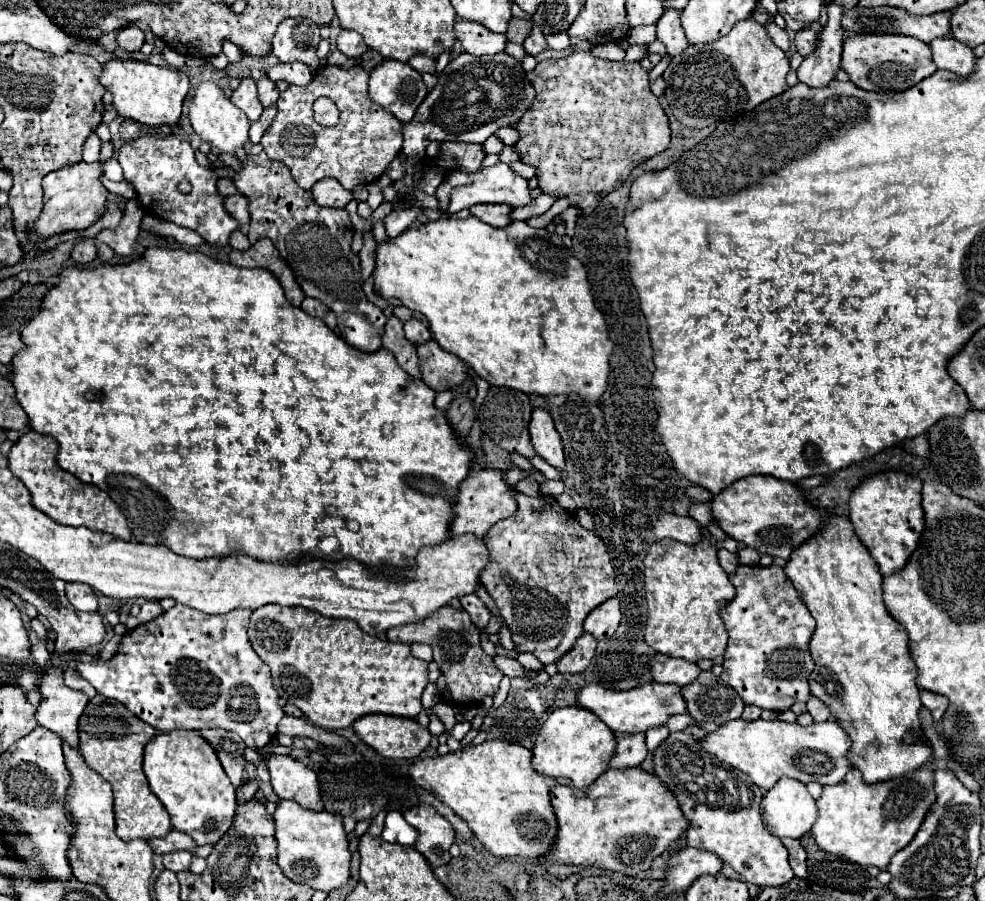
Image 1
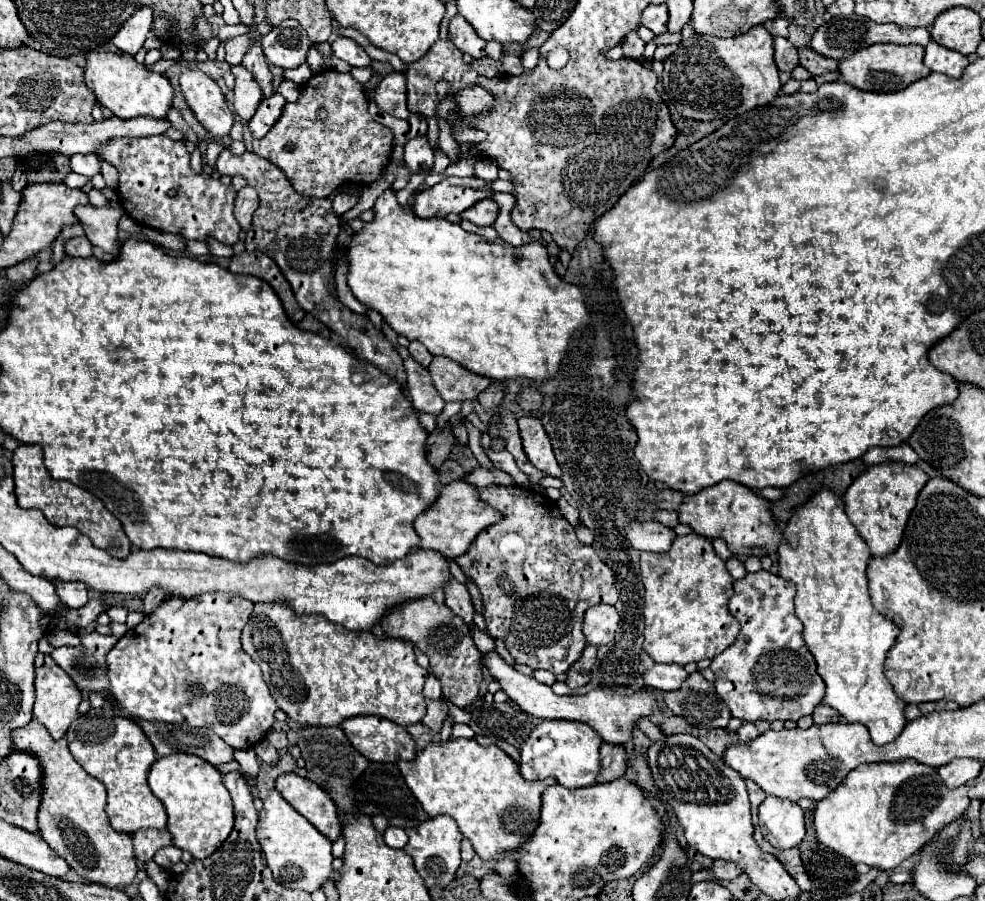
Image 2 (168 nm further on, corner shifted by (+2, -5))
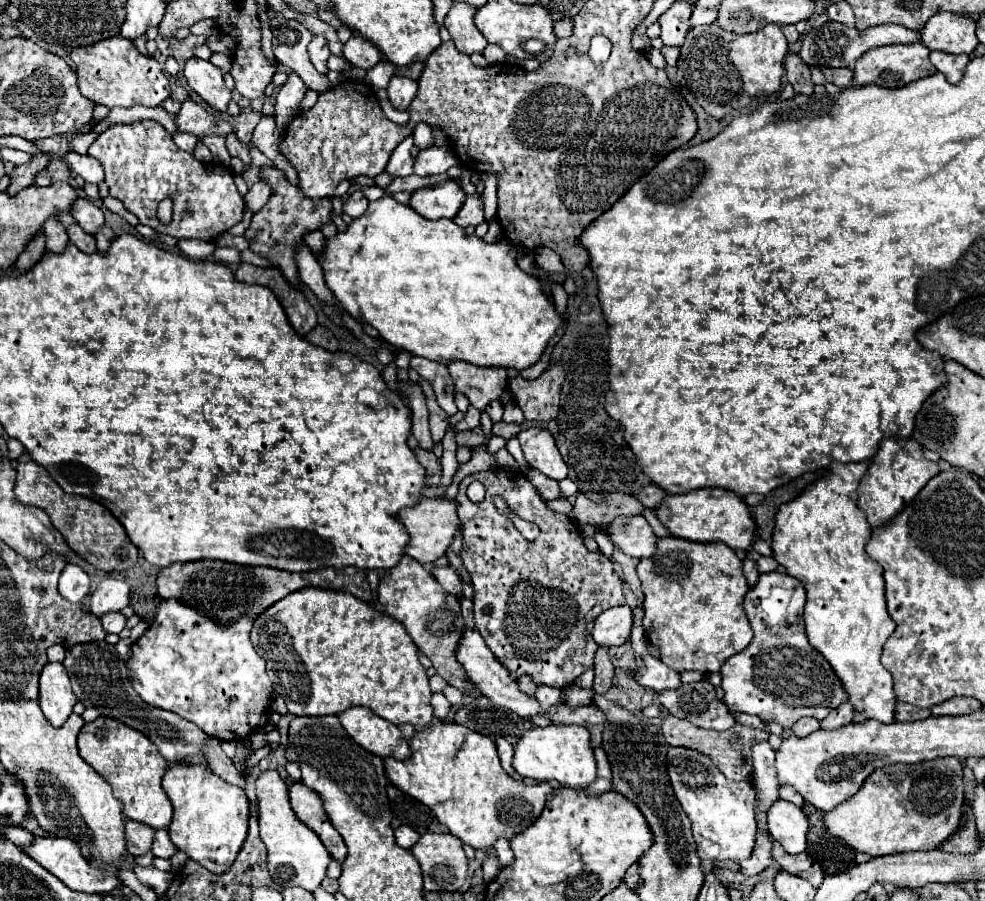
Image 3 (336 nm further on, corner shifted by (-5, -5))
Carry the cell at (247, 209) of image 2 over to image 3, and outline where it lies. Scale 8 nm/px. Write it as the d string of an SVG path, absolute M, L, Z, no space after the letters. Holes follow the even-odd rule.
M264 182L254 184L254 186L250 188L250 192L244 196L246 208L252 210L252 212L258 212L258 210L268 202L270 194L272 194L272 188L270 188L268 184L264 184Z

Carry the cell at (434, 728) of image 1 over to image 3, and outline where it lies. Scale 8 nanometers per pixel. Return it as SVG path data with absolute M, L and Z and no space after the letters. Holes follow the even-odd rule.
M432 694L432 708L434 708L434 716L438 720L444 720L448 710L450 710L450 702L444 698L444 694Z

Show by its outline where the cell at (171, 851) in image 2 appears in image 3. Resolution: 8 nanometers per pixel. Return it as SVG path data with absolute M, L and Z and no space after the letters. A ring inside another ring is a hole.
M158 828L156 836L152 840L152 854L158 858L170 858L176 852L174 844L168 838L168 830L166 828Z

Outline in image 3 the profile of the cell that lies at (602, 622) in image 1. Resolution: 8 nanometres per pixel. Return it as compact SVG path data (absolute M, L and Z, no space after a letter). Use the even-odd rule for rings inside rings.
M618 606L604 610L592 630L592 638L598 646L622 646L628 636L630 636L630 626L632 626L632 610L630 606Z

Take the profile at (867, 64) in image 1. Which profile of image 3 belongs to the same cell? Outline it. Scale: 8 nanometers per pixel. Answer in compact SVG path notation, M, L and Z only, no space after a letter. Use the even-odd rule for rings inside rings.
M922 42L914 44L892 44L892 46L878 46L874 50L868 50L854 66L854 82L856 86L868 86L878 84L884 88L900 88L914 80L932 76L936 68L928 60L930 50Z

